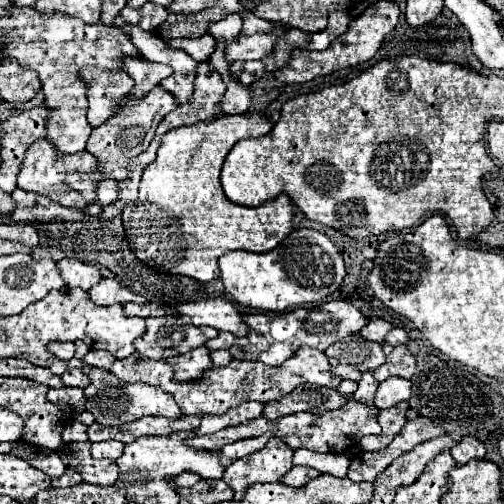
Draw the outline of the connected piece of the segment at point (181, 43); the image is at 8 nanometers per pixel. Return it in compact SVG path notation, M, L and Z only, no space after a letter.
M210 34L198 36L198 38L174 38L174 40L166 40L168 46L180 48L186 54L190 54L198 64L206 62L210 58L210 54L216 50L216 40Z

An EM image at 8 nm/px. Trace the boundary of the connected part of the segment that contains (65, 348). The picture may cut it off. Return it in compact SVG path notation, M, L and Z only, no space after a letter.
M50 342L48 352L52 352L60 360L70 360L74 356L74 344L72 342Z

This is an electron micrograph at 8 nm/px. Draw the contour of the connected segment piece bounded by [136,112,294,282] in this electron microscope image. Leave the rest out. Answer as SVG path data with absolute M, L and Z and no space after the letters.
M236 114L236 116L220 116L210 121L197 122L190 126L180 126L170 130L158 148L158 156L152 164L146 166L142 180L140 180L140 192L136 202L146 202L146 206L162 206L162 210L168 210L170 218L174 220L188 220L182 224L182 232L186 238L186 258L174 266L172 274L188 276L198 282L210 282L218 278L218 258L228 250L248 250L248 252L270 252L270 248L276 248L294 228L294 206L292 200L286 194L276 196L274 200L258 206L258 208L246 208L230 202L224 196L224 190L220 186L220 168L224 164L226 154L230 148L244 138L258 138L272 130L272 124L260 116L260 114Z

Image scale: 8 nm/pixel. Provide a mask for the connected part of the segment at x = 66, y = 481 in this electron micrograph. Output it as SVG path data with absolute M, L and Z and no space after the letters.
M66 468L66 472L58 480L52 480L52 486L54 488L60 488L60 486L76 486L80 482L82 482L82 476L78 472L74 472L72 468Z

